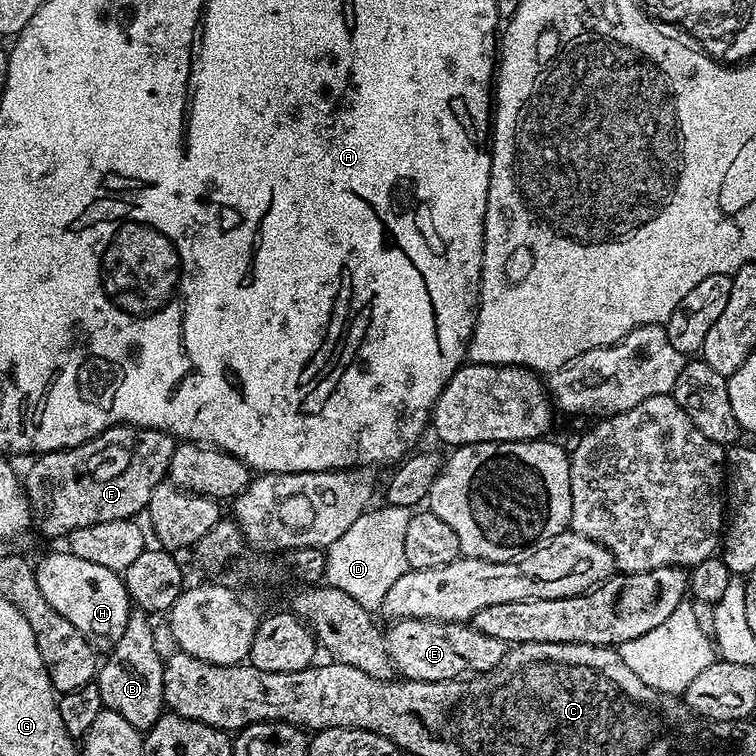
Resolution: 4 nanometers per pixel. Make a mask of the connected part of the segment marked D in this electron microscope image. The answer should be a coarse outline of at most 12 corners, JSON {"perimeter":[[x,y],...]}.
{"perimeter":[[369,507],[326,549],[327,587],[379,609],[410,570],[411,509]]}

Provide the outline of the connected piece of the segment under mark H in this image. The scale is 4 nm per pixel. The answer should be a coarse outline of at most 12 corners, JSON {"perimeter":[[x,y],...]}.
{"perimeter":[[69,550],[35,565],[38,590],[97,650],[122,638],[121,573]]}

